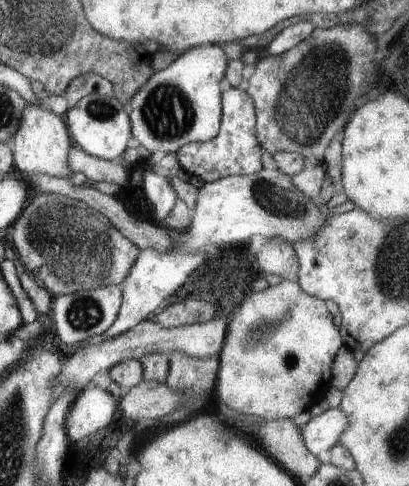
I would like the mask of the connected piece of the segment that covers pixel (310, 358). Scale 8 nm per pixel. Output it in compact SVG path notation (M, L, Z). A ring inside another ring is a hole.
M283 280L257 294L249 292L227 320L223 348L217 354L219 370L213 394L227 408L245 416L257 416L265 422L293 420L327 396L327 390L331 388L331 364L341 346L339 328L333 326L333 316L327 312L325 302L305 294L295 280Z

